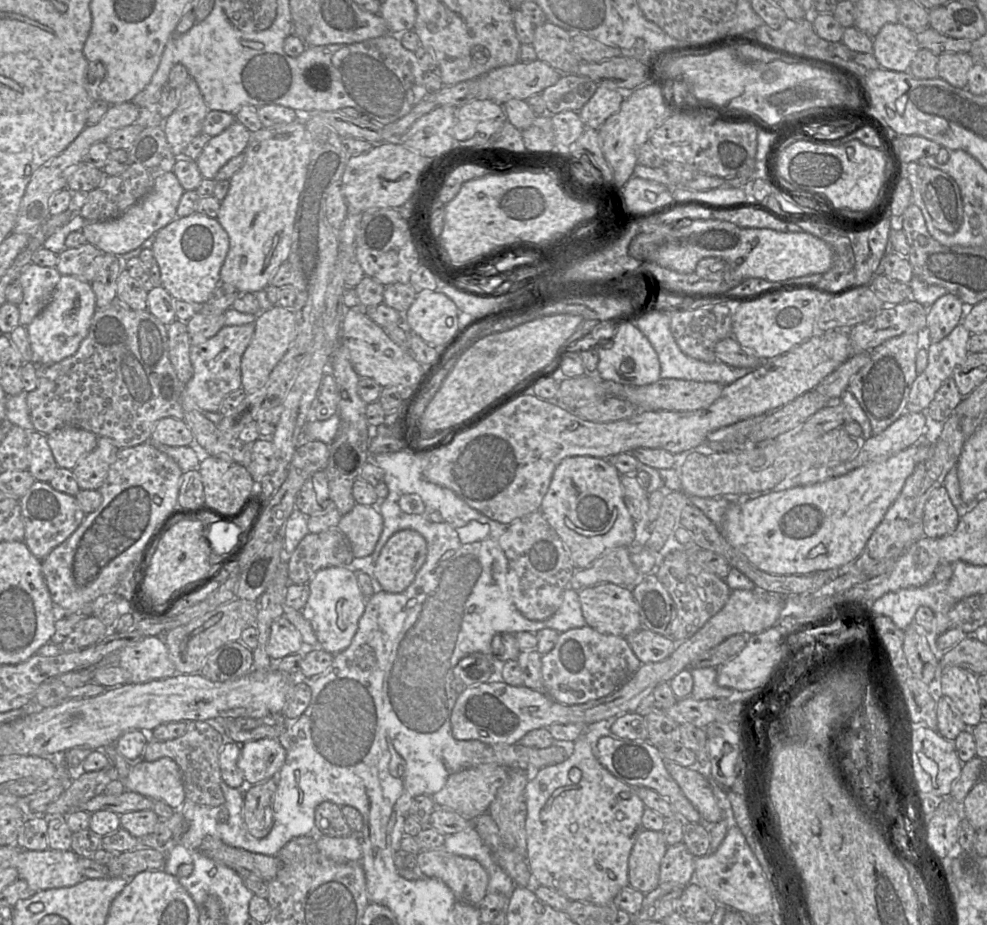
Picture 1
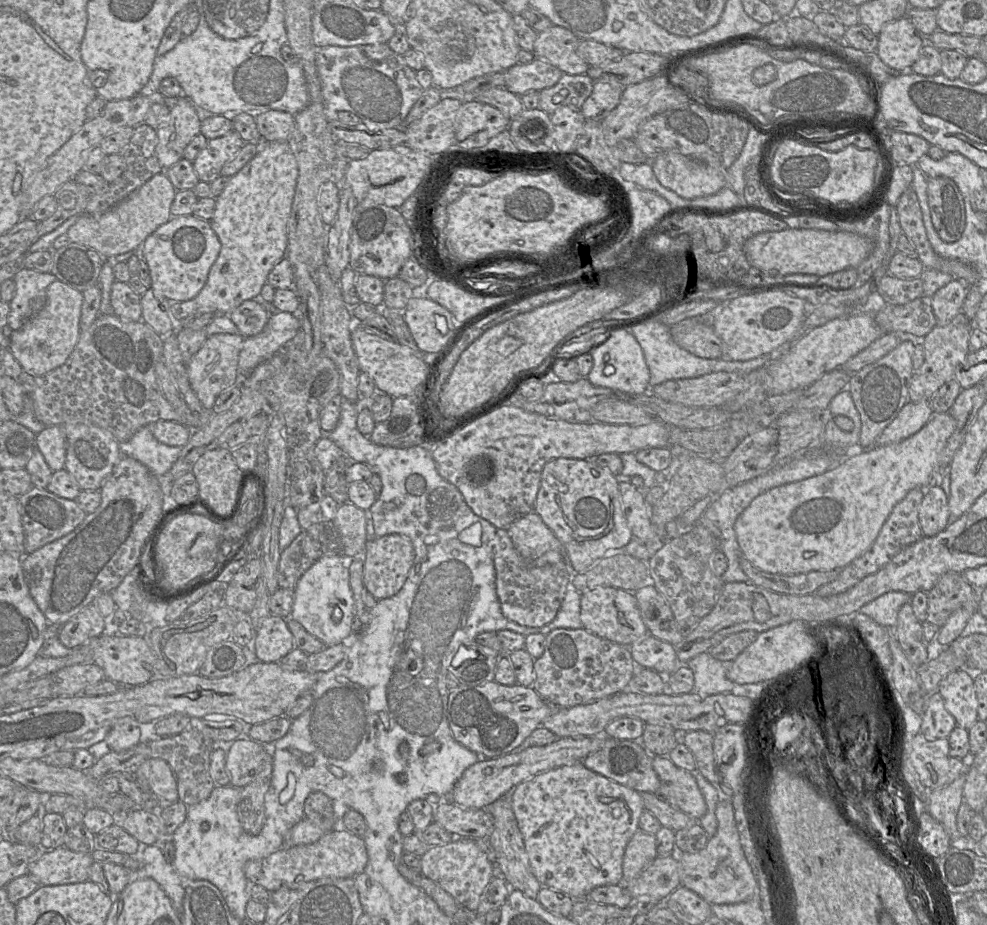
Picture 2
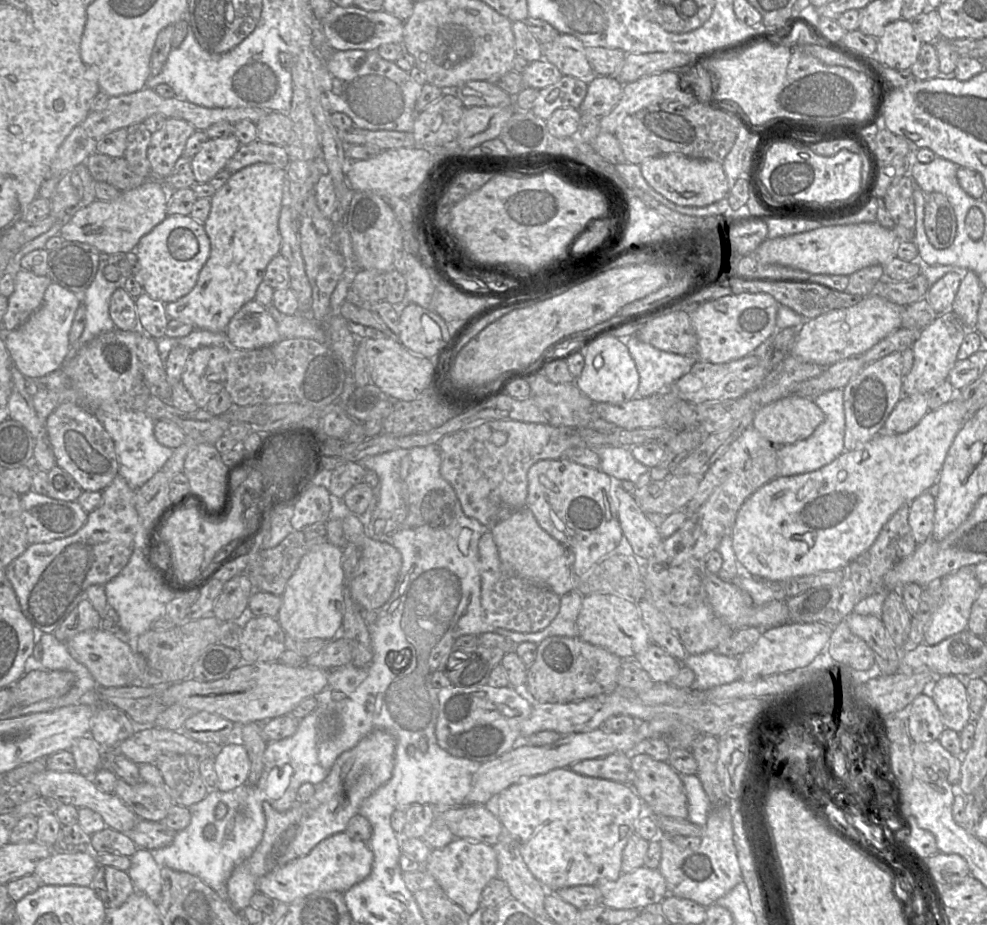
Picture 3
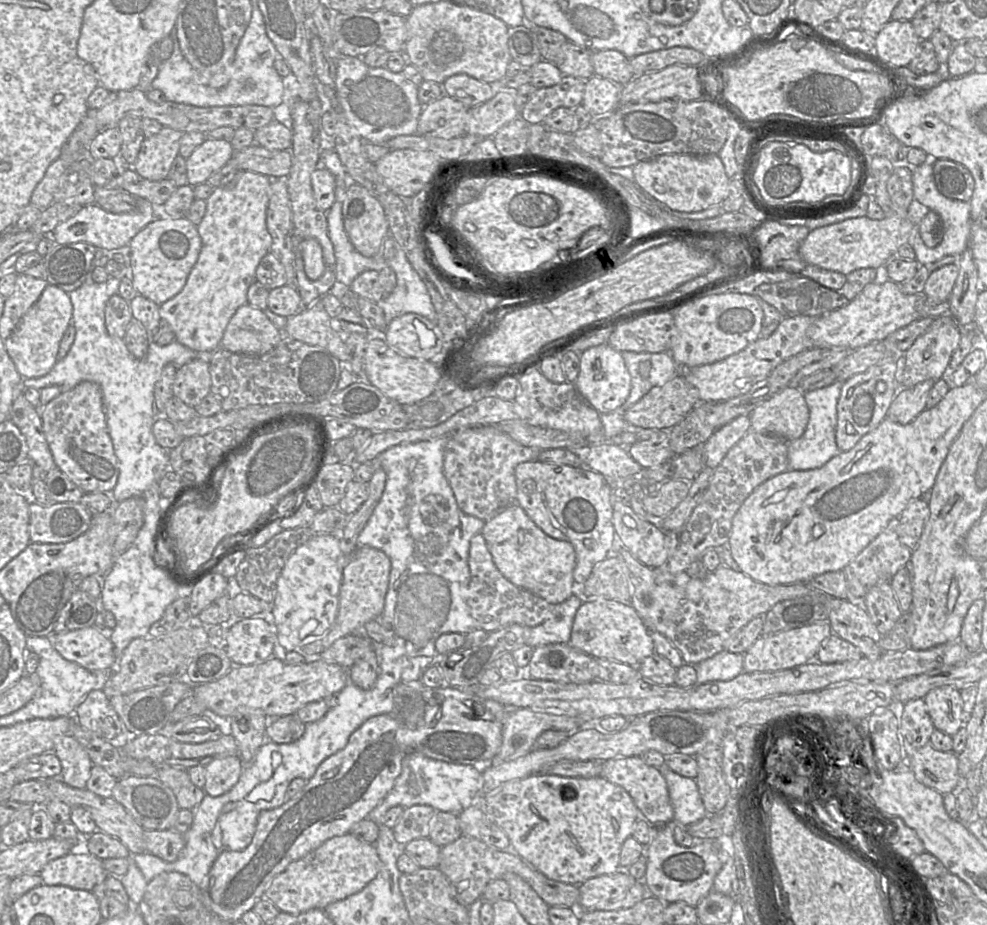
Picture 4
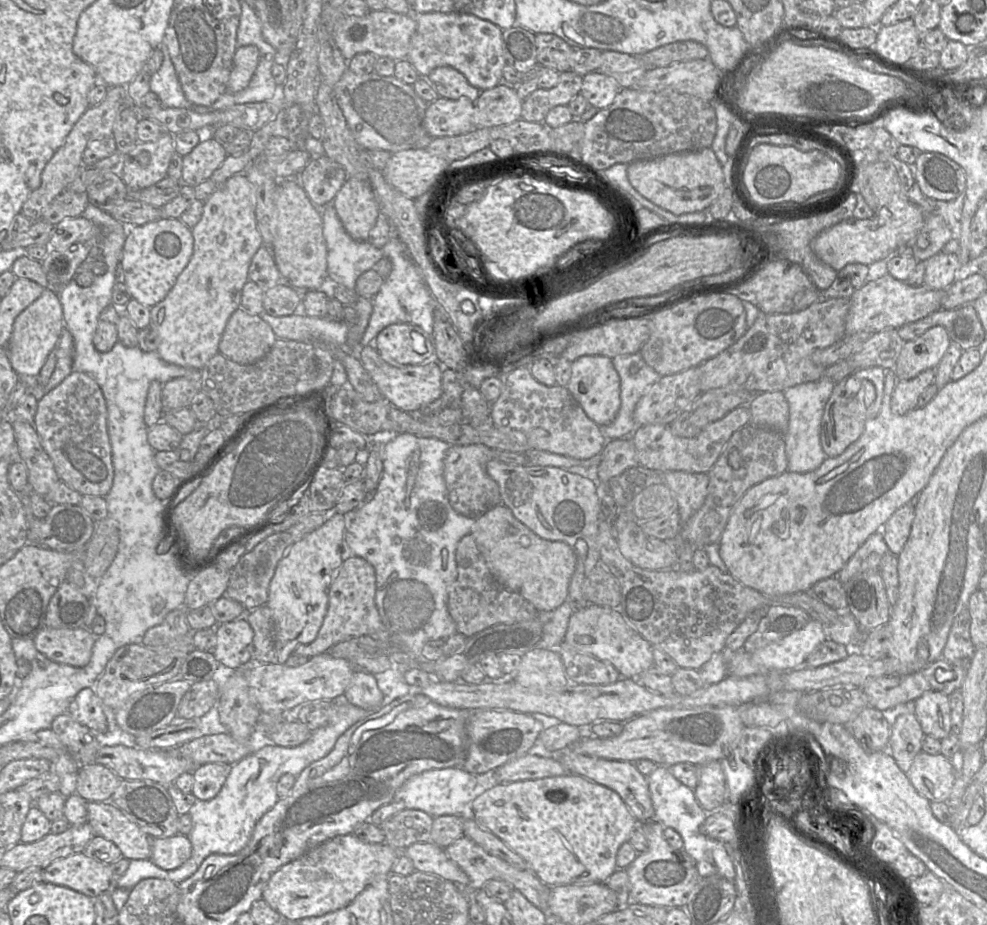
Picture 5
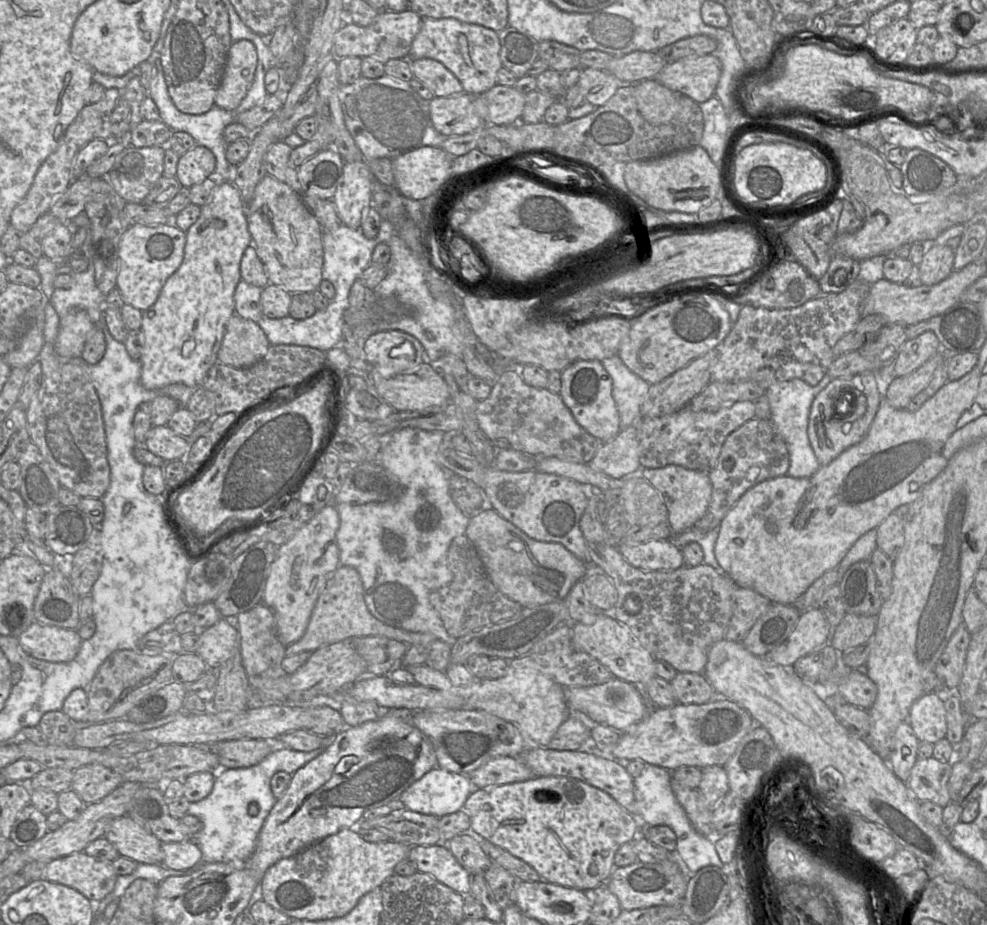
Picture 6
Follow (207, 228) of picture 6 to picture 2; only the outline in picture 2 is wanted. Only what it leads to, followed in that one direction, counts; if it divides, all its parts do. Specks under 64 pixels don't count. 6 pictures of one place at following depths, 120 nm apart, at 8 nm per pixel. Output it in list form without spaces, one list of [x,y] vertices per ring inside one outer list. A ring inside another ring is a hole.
[[[261,141],[258,153],[229,178],[222,193],[215,198],[215,212],[210,220],[221,242],[220,253],[198,295],[189,301],[171,303],[175,322],[195,312],[229,315],[244,301],[260,294],[270,271],[287,254],[287,224],[297,178],[297,160],[287,141]]]

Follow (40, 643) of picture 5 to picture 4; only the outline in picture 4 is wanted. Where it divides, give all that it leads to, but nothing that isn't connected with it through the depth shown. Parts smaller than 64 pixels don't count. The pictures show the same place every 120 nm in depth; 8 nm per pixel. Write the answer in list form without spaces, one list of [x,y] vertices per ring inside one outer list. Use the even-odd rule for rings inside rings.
[[[95,627],[49,636],[63,658],[90,671],[109,671],[116,661],[113,643]]]

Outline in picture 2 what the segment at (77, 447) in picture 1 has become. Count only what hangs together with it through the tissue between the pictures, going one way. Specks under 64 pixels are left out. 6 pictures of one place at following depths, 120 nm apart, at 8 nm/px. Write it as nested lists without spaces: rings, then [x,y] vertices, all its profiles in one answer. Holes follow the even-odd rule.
[[[62,426],[44,428],[36,437],[36,447],[43,454],[50,469],[58,471],[65,466],[66,436]]]

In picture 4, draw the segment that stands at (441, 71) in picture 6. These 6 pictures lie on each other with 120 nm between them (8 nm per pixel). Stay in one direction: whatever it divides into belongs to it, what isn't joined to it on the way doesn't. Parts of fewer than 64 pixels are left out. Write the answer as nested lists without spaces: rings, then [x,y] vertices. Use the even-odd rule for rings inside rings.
[[[455,74],[444,81],[442,88],[444,95],[473,108],[490,100],[499,89],[499,82],[488,84],[466,74]]]

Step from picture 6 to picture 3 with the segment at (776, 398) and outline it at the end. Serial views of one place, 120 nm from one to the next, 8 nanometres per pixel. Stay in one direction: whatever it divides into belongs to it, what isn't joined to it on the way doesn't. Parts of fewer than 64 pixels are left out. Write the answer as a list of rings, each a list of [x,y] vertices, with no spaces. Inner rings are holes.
[[[833,389],[821,393],[814,403],[822,410],[825,418],[806,439],[777,447],[777,477],[793,476],[816,471],[831,463],[844,450],[845,414],[843,389]]]

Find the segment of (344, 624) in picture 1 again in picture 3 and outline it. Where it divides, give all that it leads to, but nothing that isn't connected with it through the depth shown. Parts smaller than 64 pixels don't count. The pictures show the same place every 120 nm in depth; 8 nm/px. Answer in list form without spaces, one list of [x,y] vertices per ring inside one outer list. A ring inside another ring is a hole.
[[[328,541],[312,547],[288,579],[276,619],[293,639],[333,640],[340,634],[344,615],[342,551]]]

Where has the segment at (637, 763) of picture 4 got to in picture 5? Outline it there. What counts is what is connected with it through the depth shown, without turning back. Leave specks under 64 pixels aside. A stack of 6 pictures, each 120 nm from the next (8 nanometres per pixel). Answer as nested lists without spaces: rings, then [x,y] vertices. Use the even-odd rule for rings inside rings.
[[[565,750],[551,755],[558,759],[568,773],[583,776],[616,792],[639,824],[653,820],[654,808],[650,797],[647,776],[641,774],[633,763],[597,758],[572,752],[572,750]]]

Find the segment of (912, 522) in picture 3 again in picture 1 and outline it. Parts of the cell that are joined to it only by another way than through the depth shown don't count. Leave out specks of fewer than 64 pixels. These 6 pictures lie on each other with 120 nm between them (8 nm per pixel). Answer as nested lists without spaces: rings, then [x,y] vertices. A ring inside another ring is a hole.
[[[941,486],[927,500],[923,514],[923,531],[927,538],[940,538],[952,533],[958,526],[960,514]]]

